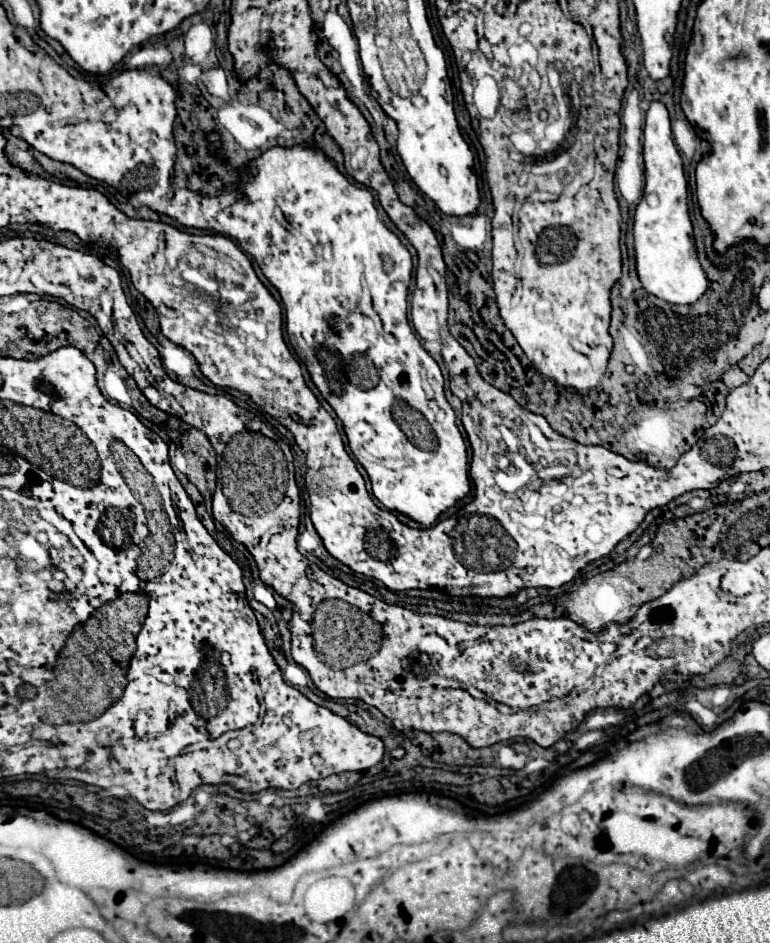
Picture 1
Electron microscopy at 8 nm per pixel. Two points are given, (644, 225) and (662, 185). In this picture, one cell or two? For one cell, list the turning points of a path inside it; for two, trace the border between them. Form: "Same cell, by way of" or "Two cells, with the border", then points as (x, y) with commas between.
Same cell, by way of (662, 209)

